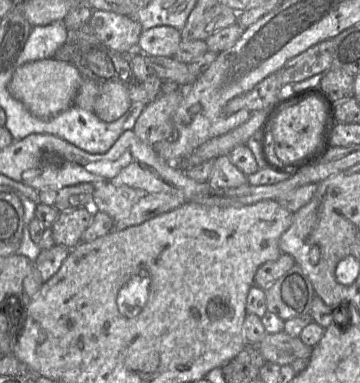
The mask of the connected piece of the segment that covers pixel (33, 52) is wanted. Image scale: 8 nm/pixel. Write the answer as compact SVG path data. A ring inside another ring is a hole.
M64 21L32 27L23 52L18 58L18 67L28 62L53 58L67 36L68 29Z

